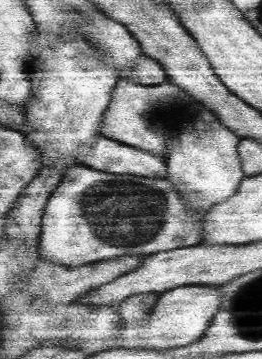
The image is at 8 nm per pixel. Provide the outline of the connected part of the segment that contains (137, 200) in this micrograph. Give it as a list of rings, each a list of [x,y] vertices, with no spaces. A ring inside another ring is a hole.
[[[70,167],[62,172],[64,179],[55,188],[47,205],[44,205],[41,217],[41,229],[38,255],[45,261],[60,264],[61,267],[74,269],[82,265],[96,264],[104,260],[111,260],[119,255],[132,253],[132,247],[142,247],[136,251],[148,256],[159,251],[172,250],[184,246],[195,246],[202,242],[202,234],[198,232],[196,220],[188,216],[182,205],[180,193],[175,191],[167,178],[152,179],[152,177],[138,177],[104,173],[90,167]]]

